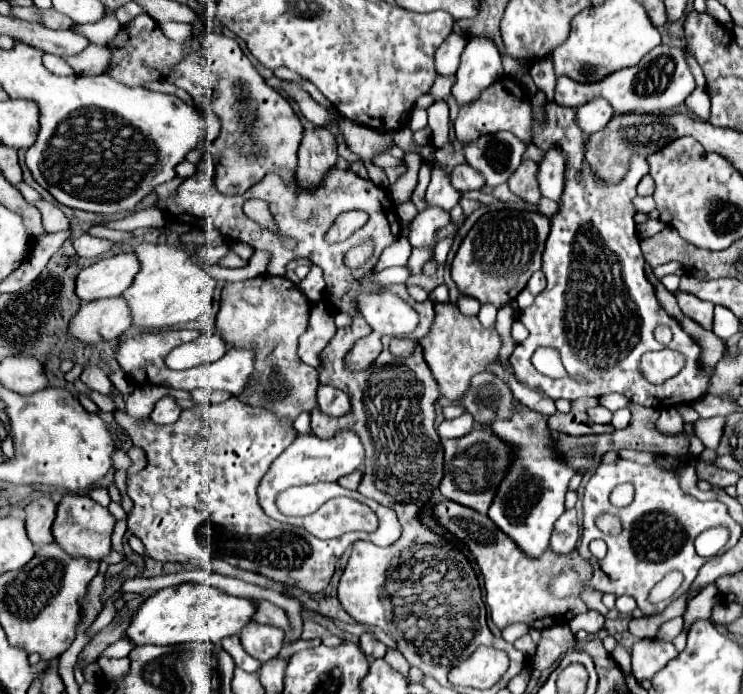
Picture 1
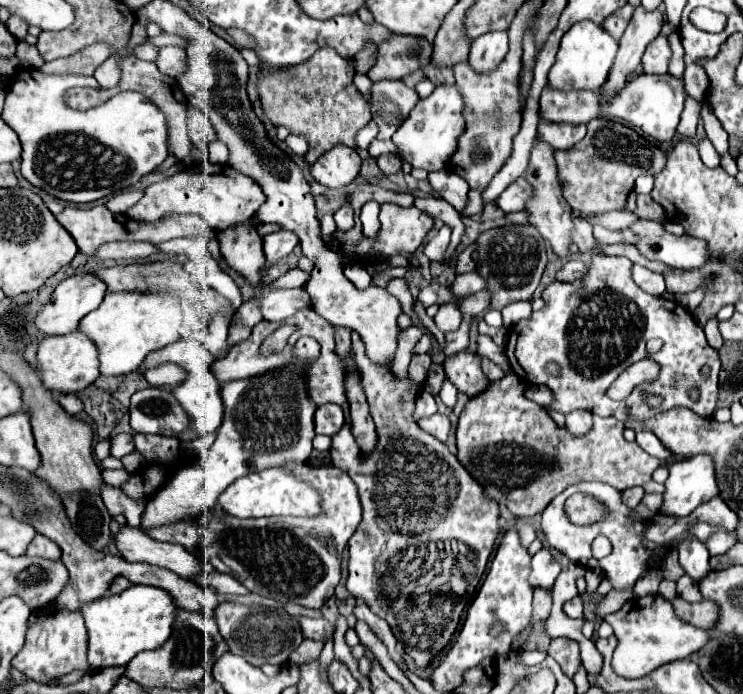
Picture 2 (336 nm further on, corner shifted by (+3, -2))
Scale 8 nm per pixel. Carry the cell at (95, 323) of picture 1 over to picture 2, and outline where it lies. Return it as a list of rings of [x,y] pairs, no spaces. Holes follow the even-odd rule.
[[[74,330],[64,336],[46,336],[38,346],[38,372],[42,384],[58,392],[78,392],[84,386],[90,386],[98,376],[98,346],[80,330]]]

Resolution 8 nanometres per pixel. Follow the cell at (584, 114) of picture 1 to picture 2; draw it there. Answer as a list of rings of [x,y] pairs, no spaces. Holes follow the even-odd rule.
[[[540,122],[538,132],[540,132],[540,138],[544,138],[544,142],[554,146],[556,150],[566,150],[586,136],[586,124]]]

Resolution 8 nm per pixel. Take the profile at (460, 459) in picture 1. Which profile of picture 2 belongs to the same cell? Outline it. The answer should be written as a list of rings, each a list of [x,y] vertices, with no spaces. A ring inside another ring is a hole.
[[[506,374],[502,380],[492,382],[492,390],[488,390],[488,394],[480,394],[480,398],[470,398],[468,404],[464,406],[462,414],[460,414],[460,420],[458,420],[458,428],[456,428],[456,444],[458,444],[458,454],[456,454],[456,456],[458,456],[458,462],[470,472],[470,476],[472,476],[476,482],[480,482],[480,486],[484,488],[484,494],[486,494],[488,500],[506,506],[514,516],[524,516],[524,518],[528,518],[528,516],[534,516],[534,514],[542,514],[544,508],[552,502],[552,498],[558,496],[558,494],[560,494],[566,486],[570,486],[570,484],[578,484],[578,482],[584,482],[584,480],[588,480],[588,482],[594,480],[594,482],[612,484],[612,486],[616,486],[618,490],[626,490],[626,488],[632,488],[632,486],[642,486],[642,484],[646,484],[646,482],[652,480],[652,474],[654,474],[654,470],[660,466],[660,460],[654,458],[654,456],[650,456],[650,454],[646,454],[636,442],[628,442],[628,440],[622,436],[622,422],[620,422],[620,420],[616,420],[614,416],[610,416],[610,418],[594,416],[594,426],[592,426],[592,430],[590,430],[588,434],[584,434],[584,436],[578,438],[578,436],[568,434],[566,428],[560,428],[560,426],[550,418],[550,414],[544,412],[544,406],[538,406],[536,402],[528,400],[528,398],[524,396],[524,390],[526,390],[526,382],[522,382],[520,378],[516,378],[516,374]]]

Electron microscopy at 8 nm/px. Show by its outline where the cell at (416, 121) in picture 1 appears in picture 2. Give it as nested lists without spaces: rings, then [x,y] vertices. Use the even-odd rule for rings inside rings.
[[[440,84],[436,92],[432,92],[428,98],[416,104],[416,110],[412,110],[412,114],[396,130],[392,140],[400,148],[402,156],[414,168],[426,168],[428,172],[440,170],[450,162],[452,154],[456,152],[458,138],[466,128],[462,112],[464,112],[464,100],[462,100],[462,94],[458,92],[458,84],[452,84],[452,86]]]

